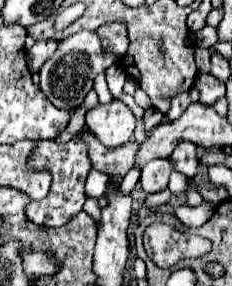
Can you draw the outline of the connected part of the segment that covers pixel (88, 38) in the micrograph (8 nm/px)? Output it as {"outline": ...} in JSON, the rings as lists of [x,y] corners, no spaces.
{"outline":[[[80,31],[72,37],[66,37],[60,41],[54,55],[42,65],[40,69],[40,89],[42,93],[52,101],[58,109],[68,109],[74,105],[82,105],[86,93],[92,89],[94,77],[104,73],[110,65],[118,63],[118,55],[102,53],[102,45],[96,33],[92,31]]]}

